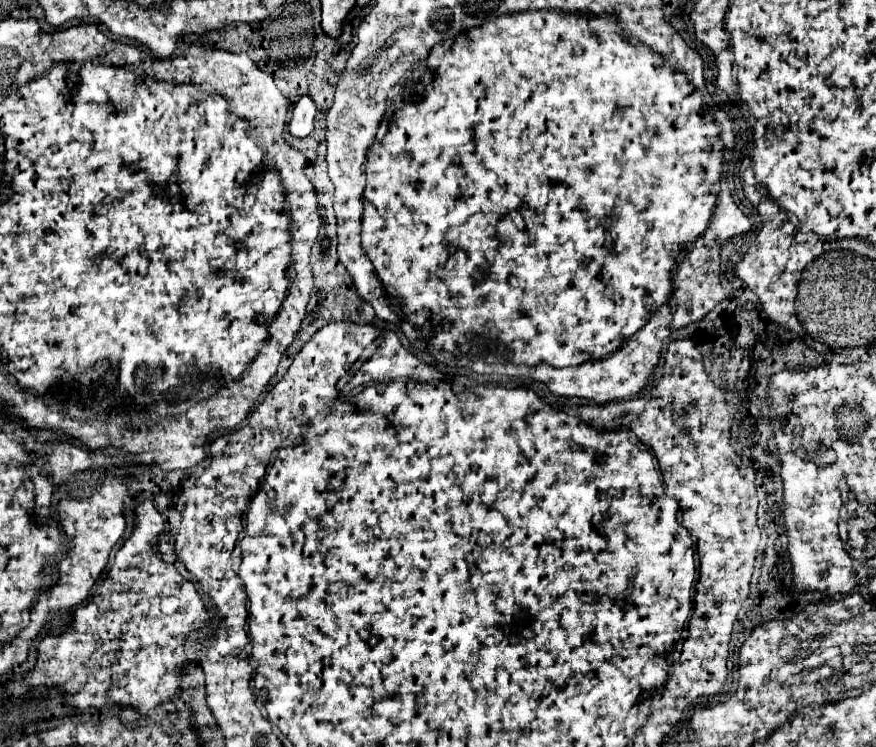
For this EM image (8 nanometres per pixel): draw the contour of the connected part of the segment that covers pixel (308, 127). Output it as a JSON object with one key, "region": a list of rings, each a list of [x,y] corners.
{"region":[[[303,95],[293,107],[293,117],[289,121],[289,133],[293,137],[307,137],[313,131],[315,113],[317,113],[317,109],[315,109],[313,99]]]}

